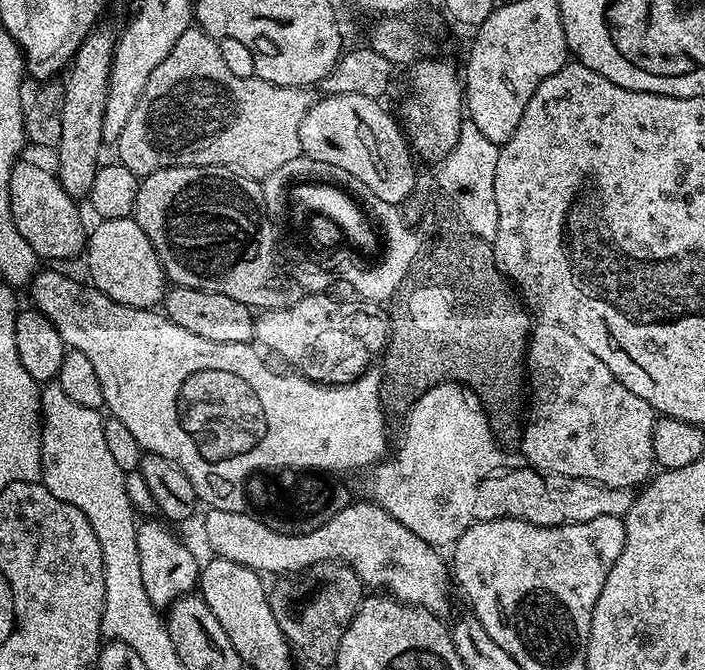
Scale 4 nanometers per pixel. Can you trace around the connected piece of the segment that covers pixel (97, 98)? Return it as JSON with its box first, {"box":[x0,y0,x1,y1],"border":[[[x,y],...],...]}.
{"box":[54,30,114,198],"border":[[[94,30],[78,46],[76,55],[72,57],[71,64],[66,69],[66,77],[63,81],[64,97],[62,98],[62,138],[58,138],[58,146],[54,149],[56,165],[54,171],[56,179],[59,180],[69,195],[73,198],[87,197],[90,186],[94,186],[94,174],[102,163],[100,148],[105,147],[102,138],[102,118],[106,114],[106,94],[110,82],[110,66],[112,65],[112,49],[114,47],[113,33]]]}

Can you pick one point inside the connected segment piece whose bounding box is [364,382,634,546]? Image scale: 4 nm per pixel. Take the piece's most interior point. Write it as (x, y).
(448, 473)

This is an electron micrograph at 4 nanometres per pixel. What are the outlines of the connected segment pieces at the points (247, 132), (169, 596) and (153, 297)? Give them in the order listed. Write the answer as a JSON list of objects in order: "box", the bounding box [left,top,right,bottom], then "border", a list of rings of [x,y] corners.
[{"box":[114,26,314,181],"border":[[[193,26],[174,42],[174,50],[162,58],[162,63],[150,74],[138,106],[134,106],[126,130],[114,145],[119,163],[125,164],[137,178],[154,174],[167,168],[186,166],[226,166],[234,168],[244,176],[263,181],[265,176],[274,174],[278,166],[301,156],[298,126],[312,109],[314,96],[308,88],[283,88],[260,79],[255,74],[239,76],[228,65],[224,52],[213,37],[203,28]]]},{"box":[136,519,201,610],"border":[[[141,519],[136,525],[136,541],[138,542],[138,566],[142,566],[142,586],[146,589],[146,598],[150,598],[150,602],[157,610],[167,609],[180,596],[189,595],[197,587],[201,561],[196,561],[196,556],[171,532],[169,525],[163,519],[156,520]]]},{"box":[86,218,166,309],"border":[[[135,218],[100,220],[97,225],[86,236],[87,279],[92,287],[119,304],[155,309],[163,301],[166,277],[158,254],[142,226],[138,226]]]}]

